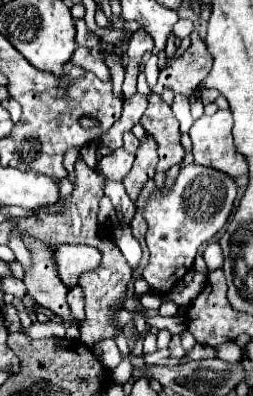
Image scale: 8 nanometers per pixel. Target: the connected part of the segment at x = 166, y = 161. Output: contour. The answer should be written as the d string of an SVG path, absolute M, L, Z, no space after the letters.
M140 73L140 77L138 77L138 91L142 95L150 95L148 109L144 111L140 123L158 141L160 161L156 165L156 173L164 173L166 169L170 169L172 165L176 165L184 159L184 149L180 143L180 131L178 131L178 119L172 115L170 105L166 105L160 95L152 93L152 89L146 83L144 73Z

